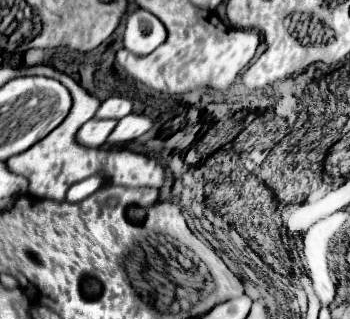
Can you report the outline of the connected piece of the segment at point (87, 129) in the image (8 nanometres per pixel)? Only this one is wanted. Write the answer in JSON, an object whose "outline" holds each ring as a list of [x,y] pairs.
{"outline":[[[90,119],[78,131],[78,143],[86,147],[102,147],[108,139],[108,133],[118,125],[116,119]]]}

